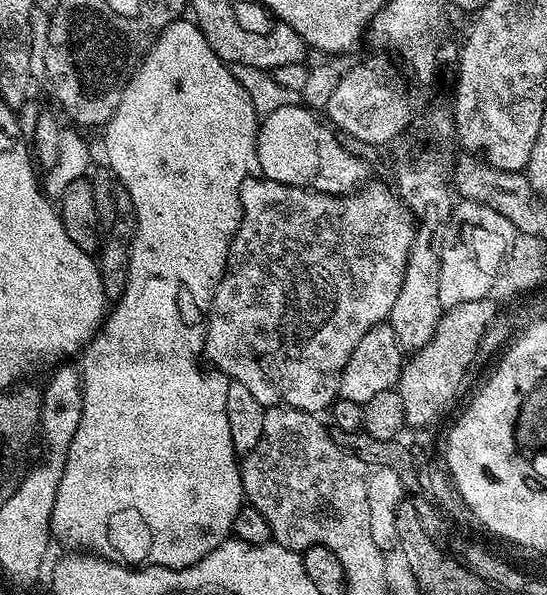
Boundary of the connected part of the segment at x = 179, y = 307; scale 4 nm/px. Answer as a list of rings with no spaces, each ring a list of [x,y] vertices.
[[[181,17],[168,24],[167,29],[153,41],[152,48],[148,50],[148,54],[144,56],[144,60],[126,85],[118,109],[103,128],[107,166],[118,180],[119,186],[124,187],[126,193],[130,193],[130,201],[134,201],[136,236],[131,242],[132,252],[126,289],[107,312],[96,336],[88,342],[82,352],[84,360],[78,363],[82,389],[82,417],[78,421],[78,433],[74,433],[74,441],[70,441],[66,469],[62,473],[62,481],[58,481],[58,497],[54,497],[52,514],[51,538],[55,542],[57,539],[58,542],[65,543],[68,549],[99,555],[101,559],[111,559],[113,563],[131,565],[133,568],[189,567],[202,561],[206,553],[218,549],[218,545],[222,545],[225,539],[232,535],[234,517],[238,517],[246,500],[240,480],[238,452],[234,449],[234,441],[230,437],[230,421],[226,421],[226,393],[230,380],[218,370],[203,371],[200,368],[200,359],[202,363],[204,338],[208,332],[208,310],[224,276],[232,238],[236,236],[236,224],[242,217],[238,192],[245,178],[251,176],[254,169],[258,168],[258,155],[255,151],[257,130],[258,116],[254,109],[254,101],[250,101],[242,85],[234,81],[231,66],[216,56],[200,28],[188,17]]]

